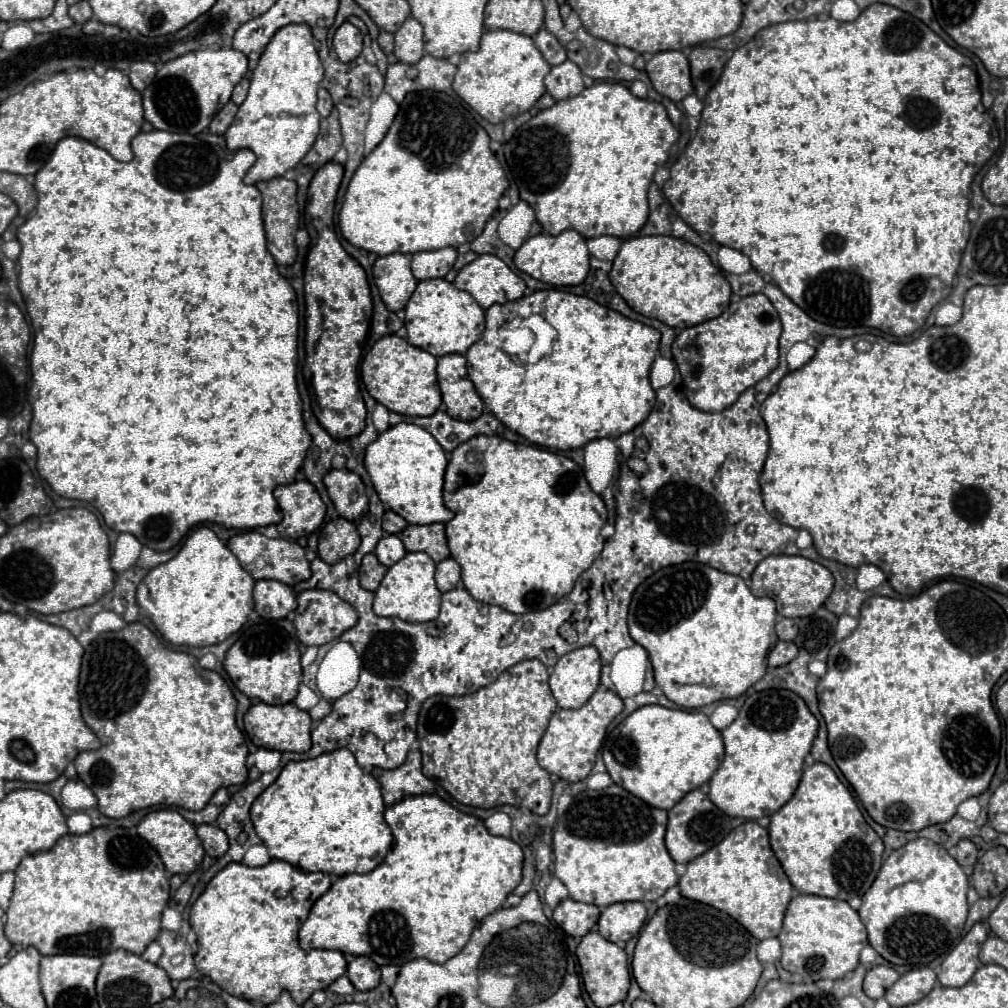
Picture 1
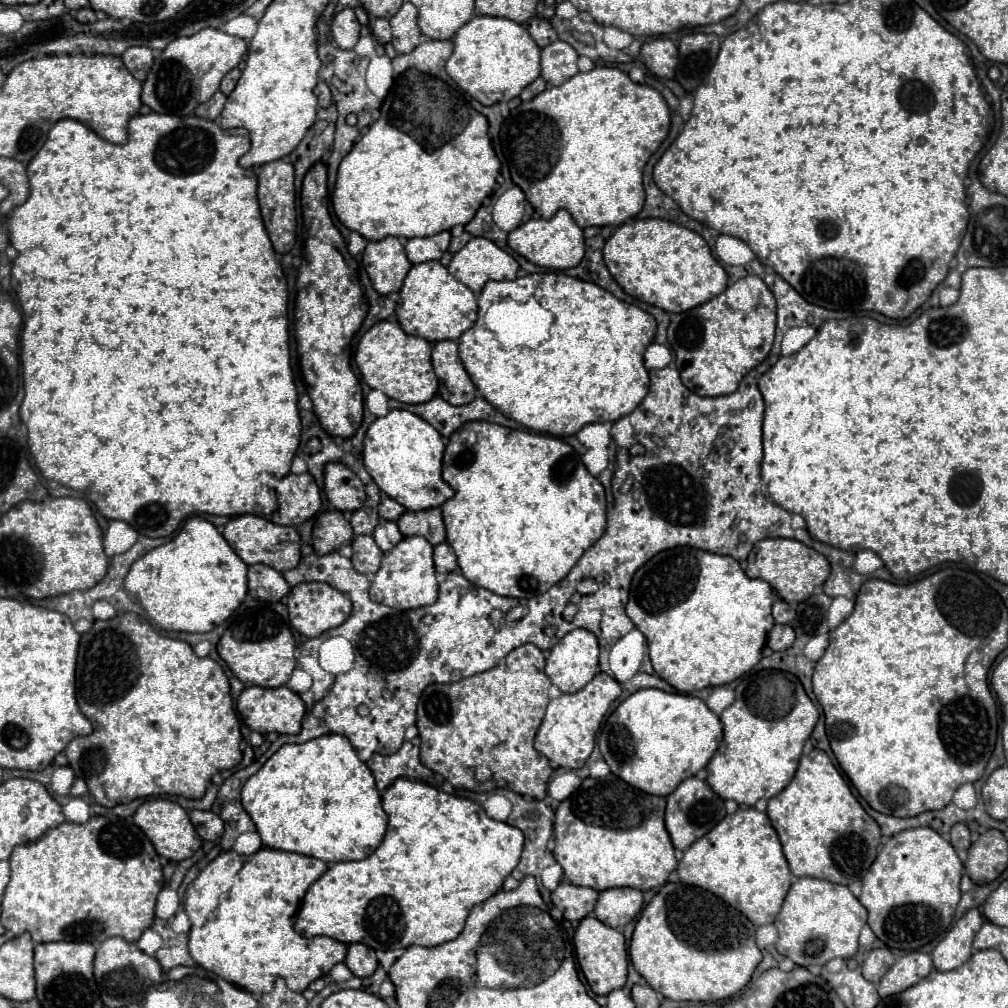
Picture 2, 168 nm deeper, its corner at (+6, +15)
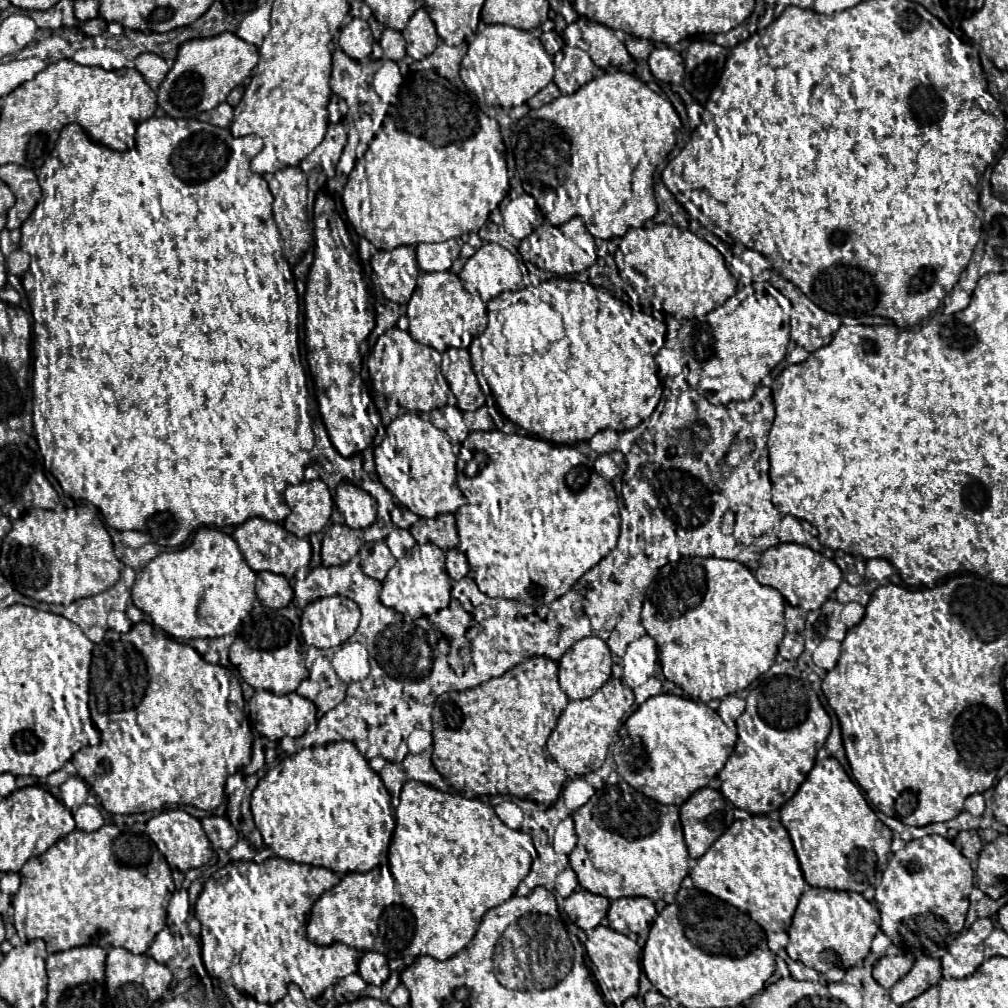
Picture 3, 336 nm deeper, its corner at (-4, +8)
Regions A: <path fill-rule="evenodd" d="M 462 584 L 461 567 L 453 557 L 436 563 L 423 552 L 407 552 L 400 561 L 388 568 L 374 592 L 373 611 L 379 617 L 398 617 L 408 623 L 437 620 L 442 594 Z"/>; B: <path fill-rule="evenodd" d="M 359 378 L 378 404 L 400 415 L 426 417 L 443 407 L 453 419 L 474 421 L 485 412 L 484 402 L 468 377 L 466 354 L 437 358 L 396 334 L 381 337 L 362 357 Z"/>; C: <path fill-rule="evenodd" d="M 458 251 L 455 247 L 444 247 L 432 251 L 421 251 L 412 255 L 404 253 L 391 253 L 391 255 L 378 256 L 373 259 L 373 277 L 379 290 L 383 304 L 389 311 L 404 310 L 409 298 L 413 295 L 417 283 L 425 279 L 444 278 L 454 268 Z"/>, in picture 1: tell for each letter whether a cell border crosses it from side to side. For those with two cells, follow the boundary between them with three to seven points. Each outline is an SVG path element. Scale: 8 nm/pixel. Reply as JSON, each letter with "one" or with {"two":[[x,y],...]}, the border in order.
{"A":{"two":[[436,563],[433,576],[436,587],[442,593]]},"B":{"two":[[438,358],[436,378],[443,406]]},"C":{"two":[[409,255],[410,269],[417,282]]}}

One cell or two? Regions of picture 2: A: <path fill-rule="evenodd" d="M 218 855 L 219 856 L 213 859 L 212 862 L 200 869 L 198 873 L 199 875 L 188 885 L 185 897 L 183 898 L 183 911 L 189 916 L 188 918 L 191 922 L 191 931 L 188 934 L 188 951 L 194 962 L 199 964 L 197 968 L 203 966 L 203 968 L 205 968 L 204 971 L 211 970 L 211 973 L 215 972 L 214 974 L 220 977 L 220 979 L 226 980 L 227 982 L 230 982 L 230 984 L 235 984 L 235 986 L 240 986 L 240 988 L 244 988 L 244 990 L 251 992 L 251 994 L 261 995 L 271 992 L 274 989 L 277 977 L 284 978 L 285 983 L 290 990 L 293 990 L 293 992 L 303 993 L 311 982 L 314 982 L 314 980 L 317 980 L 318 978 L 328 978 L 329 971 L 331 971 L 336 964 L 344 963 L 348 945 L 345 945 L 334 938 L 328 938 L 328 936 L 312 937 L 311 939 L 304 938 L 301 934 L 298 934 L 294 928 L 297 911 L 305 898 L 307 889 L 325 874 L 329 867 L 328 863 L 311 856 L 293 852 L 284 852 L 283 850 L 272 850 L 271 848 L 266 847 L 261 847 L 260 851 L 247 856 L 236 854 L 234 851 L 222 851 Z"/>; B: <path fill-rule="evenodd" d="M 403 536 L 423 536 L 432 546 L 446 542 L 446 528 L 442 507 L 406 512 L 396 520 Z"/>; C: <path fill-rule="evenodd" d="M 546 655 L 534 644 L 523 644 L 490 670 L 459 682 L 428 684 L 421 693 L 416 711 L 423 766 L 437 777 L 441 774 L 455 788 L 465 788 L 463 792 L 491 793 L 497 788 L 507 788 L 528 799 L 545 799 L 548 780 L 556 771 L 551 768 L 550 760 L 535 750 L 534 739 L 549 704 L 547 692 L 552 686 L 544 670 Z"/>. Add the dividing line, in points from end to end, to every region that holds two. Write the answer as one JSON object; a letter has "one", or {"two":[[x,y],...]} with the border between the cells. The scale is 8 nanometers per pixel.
{"A":"one","B":"one","C":"one"}

